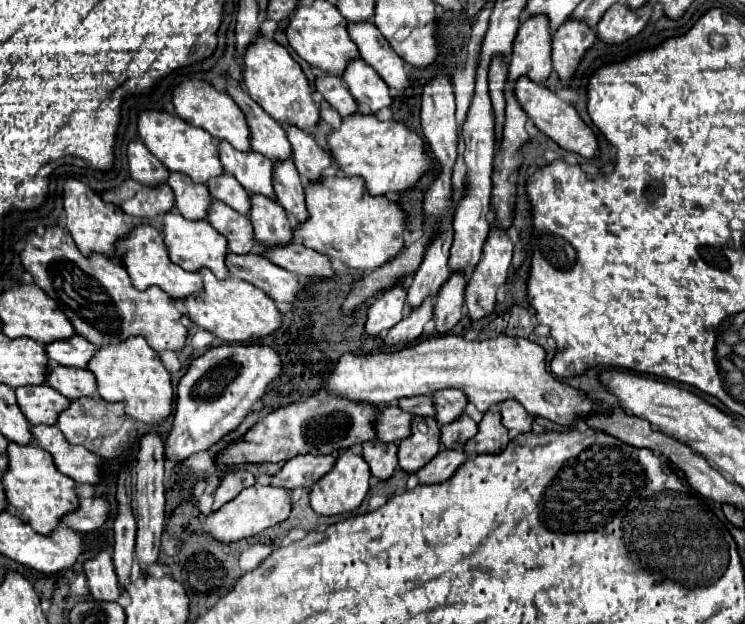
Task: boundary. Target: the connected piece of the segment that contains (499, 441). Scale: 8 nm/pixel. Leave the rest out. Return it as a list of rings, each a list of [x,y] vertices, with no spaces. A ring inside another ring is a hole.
[[[487,411],[479,423],[479,433],[463,445],[469,455],[501,453],[509,443],[509,431],[501,425],[501,415]]]

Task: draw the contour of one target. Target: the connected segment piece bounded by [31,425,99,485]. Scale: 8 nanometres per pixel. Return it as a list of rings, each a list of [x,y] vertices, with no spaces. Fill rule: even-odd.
[[[31,425],[31,435],[41,449],[51,453],[55,467],[77,483],[95,485],[99,481],[99,455],[85,447],[71,445],[55,425]]]

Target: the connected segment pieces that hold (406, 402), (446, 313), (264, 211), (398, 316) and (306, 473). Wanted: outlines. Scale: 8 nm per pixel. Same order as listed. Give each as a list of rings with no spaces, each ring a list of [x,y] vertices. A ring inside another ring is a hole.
[[[403,397],[403,401],[397,401],[397,405],[417,417],[427,417],[427,415],[435,415],[433,413],[433,403],[431,397]]]
[[[453,271],[451,277],[445,281],[445,285],[439,289],[435,301],[435,315],[437,315],[437,331],[447,333],[463,315],[465,305],[465,273]]]
[[[253,193],[249,221],[253,225],[257,243],[261,243],[263,247],[285,245],[285,243],[293,241],[291,221],[287,219],[285,209],[275,199]]]
[[[403,281],[395,283],[391,289],[385,289],[381,297],[377,297],[369,307],[365,331],[369,335],[379,335],[385,329],[391,329],[391,325],[403,319],[405,301],[407,301],[407,289]]]
[[[299,455],[289,459],[279,473],[271,477],[273,487],[295,489],[295,487],[311,487],[319,477],[323,477],[333,467],[331,455]]]

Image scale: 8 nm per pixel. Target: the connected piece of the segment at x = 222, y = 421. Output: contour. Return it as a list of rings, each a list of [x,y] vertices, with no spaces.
[[[217,345],[209,347],[201,357],[195,357],[177,385],[173,427],[165,439],[165,459],[181,463],[197,451],[211,449],[225,435],[235,431],[243,423],[243,419],[251,413],[253,405],[263,399],[269,385],[281,375],[281,369],[283,369],[281,357],[275,351],[275,347],[269,345]]]

